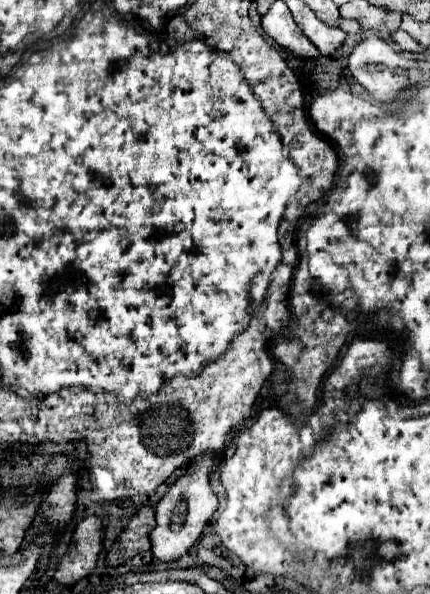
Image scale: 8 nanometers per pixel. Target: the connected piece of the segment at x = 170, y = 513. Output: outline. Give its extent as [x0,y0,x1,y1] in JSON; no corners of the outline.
[150,456,218,562]

